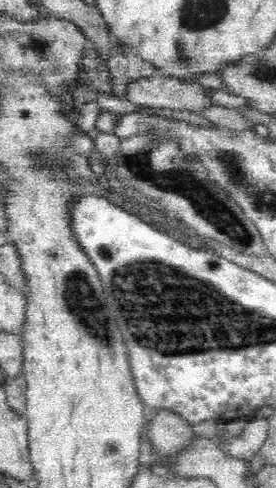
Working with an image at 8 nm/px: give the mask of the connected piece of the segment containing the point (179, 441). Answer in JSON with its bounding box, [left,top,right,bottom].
[149,409,194,455]

